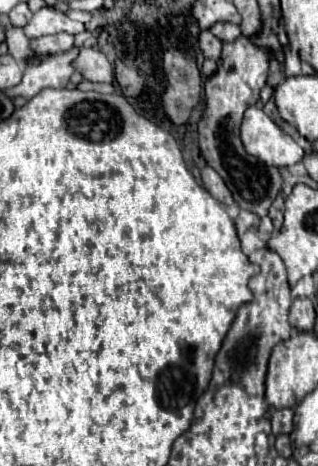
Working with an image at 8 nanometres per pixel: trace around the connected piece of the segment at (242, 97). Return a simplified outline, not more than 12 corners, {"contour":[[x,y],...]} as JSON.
{"contour":[[250,37],[224,43],[206,79],[202,157],[244,211],[268,215],[276,167],[246,153],[244,111],[268,55]]}

